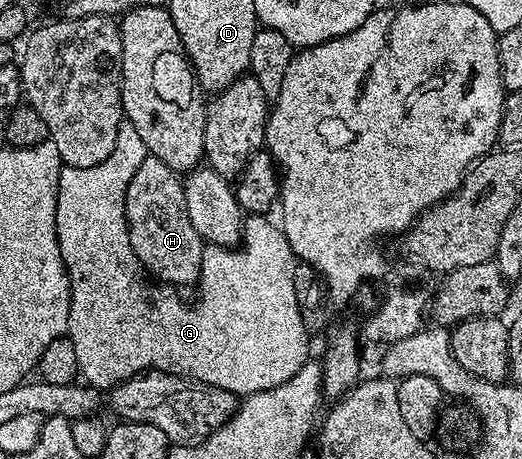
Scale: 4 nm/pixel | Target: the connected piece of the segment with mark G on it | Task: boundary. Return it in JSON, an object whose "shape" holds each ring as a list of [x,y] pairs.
{"shape":[[[125,120],[119,128],[115,152],[111,152],[103,164],[95,164],[95,168],[71,168],[66,165],[61,168],[55,224],[59,252],[71,284],[67,336],[71,344],[75,344],[80,377],[88,385],[108,392],[136,374],[143,374],[146,370],[163,370],[186,380],[202,382],[205,386],[223,388],[238,396],[258,394],[291,380],[291,376],[295,376],[295,372],[310,361],[310,331],[303,324],[295,296],[299,260],[293,255],[291,244],[287,244],[287,236],[280,225],[276,221],[273,223],[272,217],[251,214],[244,219],[240,246],[206,245],[201,279],[195,287],[197,303],[188,306],[174,287],[150,281],[145,267],[135,256],[135,248],[131,248],[125,193],[135,168],[143,164],[146,156],[139,132],[135,132],[133,125]]]}

